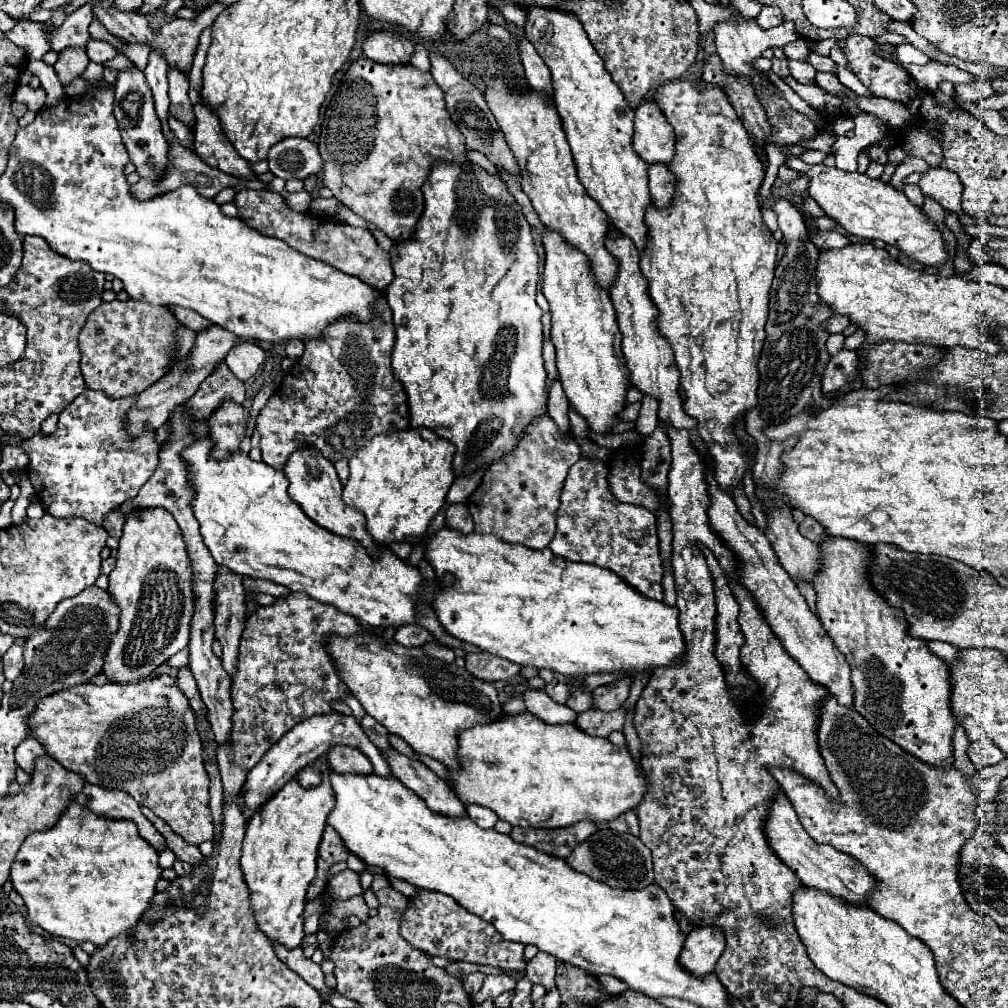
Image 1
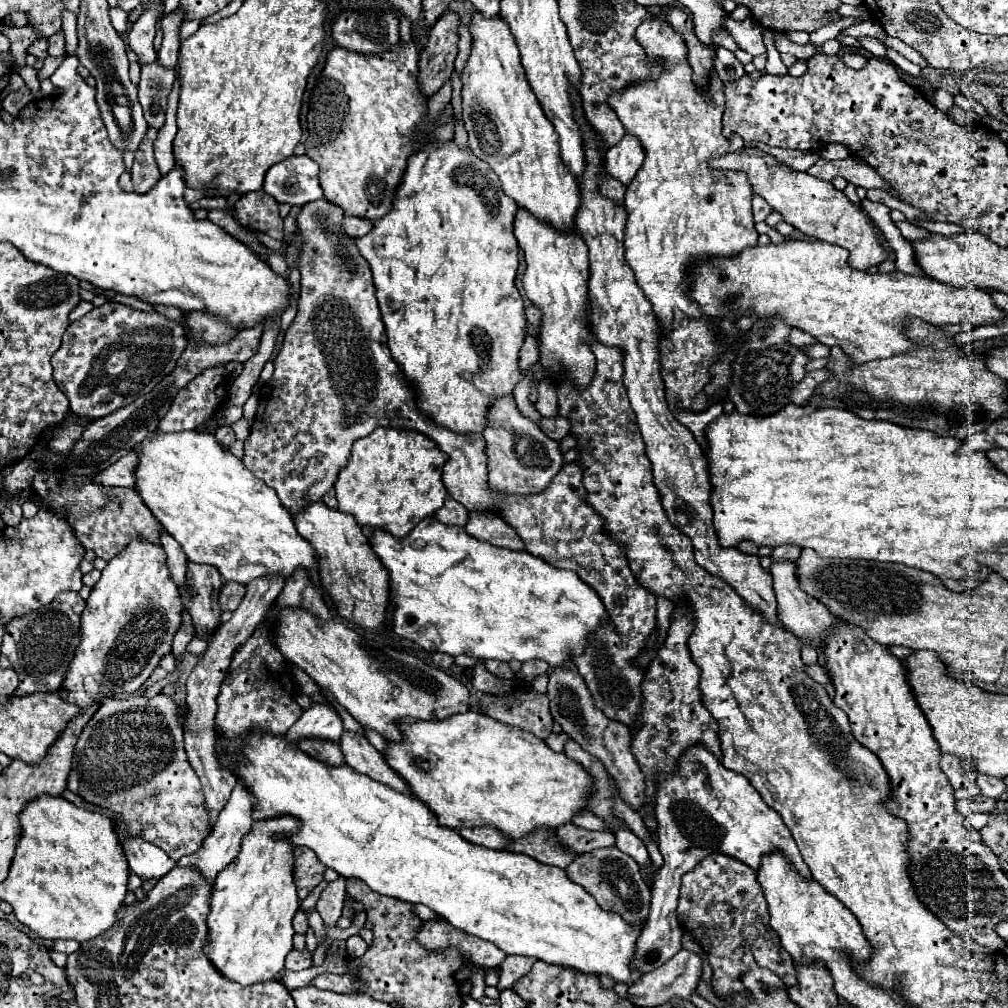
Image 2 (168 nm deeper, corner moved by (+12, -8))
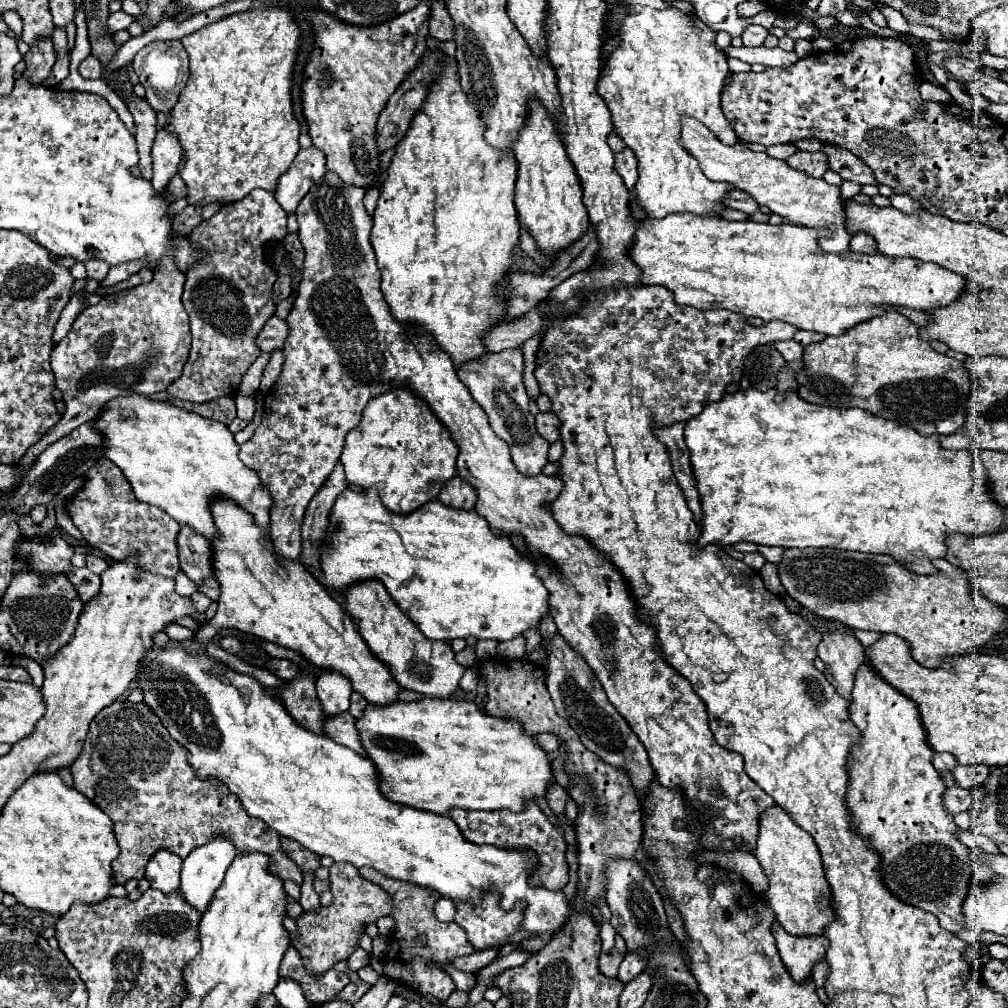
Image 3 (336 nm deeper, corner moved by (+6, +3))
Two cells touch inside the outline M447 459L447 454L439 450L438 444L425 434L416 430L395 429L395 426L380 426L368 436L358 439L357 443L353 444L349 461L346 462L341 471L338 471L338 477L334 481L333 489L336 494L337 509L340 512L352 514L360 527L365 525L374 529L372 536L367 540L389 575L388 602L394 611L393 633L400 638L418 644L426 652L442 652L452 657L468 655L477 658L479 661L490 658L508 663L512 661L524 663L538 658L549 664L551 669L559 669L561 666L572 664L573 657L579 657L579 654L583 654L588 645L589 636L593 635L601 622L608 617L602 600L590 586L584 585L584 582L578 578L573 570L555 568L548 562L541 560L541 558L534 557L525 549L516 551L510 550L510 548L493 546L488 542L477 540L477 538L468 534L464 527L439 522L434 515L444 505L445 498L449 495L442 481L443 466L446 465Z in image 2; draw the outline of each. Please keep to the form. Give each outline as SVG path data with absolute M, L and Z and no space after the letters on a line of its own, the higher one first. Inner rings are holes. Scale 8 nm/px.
M380 426L365 438L353 444L349 461L338 471L334 481L338 510L352 514L355 521L372 529L383 529L391 537L406 537L410 531L429 516L434 516L449 492L442 481L443 466L447 462L447 454L438 449L438 444L425 434L410 429L395 429L395 426Z
M434 516L421 520L406 537L391 537L383 529L374 529L372 536L367 540L389 575L388 602L394 611L393 633L400 638L411 640L414 644L418 644L426 652L442 652L452 657L468 655L477 658L479 661L490 658L508 663L512 661L524 663L538 658L549 664L551 669L559 669L561 666L572 664L573 657L579 657L579 654L583 654L588 645L589 636L593 635L601 622L608 617L606 608L604 608L598 594L590 586L584 585L584 582L578 578L573 570L555 568L548 562L541 560L541 558L534 557L525 549L519 551L510 550L510 548L493 546L488 542L477 540L477 538L468 534L464 527L442 524Z

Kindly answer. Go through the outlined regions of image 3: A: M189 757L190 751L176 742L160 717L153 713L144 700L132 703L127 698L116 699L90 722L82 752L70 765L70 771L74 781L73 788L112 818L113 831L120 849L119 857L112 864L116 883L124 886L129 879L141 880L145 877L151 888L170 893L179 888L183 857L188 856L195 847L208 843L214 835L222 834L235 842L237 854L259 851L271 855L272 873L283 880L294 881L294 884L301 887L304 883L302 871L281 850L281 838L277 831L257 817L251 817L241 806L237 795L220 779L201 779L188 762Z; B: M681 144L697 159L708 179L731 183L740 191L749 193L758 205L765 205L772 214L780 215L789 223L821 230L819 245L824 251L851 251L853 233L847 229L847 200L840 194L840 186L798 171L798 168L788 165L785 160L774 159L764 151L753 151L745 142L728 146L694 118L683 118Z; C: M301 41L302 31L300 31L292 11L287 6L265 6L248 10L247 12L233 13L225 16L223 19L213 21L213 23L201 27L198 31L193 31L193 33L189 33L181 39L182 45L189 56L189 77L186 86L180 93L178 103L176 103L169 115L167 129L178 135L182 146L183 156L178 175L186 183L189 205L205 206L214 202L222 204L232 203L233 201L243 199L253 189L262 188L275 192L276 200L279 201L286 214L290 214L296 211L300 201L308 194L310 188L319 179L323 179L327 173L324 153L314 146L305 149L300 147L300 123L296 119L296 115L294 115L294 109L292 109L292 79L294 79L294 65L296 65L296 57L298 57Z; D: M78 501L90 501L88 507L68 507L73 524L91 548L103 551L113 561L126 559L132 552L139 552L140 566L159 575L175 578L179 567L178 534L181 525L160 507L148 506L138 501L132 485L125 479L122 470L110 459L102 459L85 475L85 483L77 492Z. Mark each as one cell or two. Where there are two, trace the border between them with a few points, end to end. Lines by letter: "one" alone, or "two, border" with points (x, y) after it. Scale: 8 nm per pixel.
A: two, border (182, 858), (167, 848), (160, 848), (144, 865), (145, 876)
B: one
C: two, border (300, 147), (291, 163), (277, 177), (275, 191)
D: one

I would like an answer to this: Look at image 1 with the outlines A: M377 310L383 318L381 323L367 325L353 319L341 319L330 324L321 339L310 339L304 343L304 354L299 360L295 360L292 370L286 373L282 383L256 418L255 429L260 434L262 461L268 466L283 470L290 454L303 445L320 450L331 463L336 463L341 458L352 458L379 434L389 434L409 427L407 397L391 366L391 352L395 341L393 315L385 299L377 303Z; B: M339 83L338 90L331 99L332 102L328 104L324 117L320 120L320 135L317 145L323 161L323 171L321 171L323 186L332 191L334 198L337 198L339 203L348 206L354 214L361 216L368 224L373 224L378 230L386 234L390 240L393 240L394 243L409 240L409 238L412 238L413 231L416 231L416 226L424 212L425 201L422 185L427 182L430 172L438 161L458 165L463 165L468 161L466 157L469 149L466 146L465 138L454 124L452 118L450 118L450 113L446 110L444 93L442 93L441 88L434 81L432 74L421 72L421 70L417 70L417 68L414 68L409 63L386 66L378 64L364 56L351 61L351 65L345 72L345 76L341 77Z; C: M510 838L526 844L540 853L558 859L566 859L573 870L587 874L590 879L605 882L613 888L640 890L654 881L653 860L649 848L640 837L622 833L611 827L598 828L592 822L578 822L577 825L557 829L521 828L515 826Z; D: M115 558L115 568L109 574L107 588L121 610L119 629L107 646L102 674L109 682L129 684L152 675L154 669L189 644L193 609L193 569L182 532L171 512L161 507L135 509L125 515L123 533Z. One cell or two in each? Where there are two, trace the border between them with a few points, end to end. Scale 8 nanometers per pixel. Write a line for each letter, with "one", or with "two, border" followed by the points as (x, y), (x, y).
A: one
B: one
C: two, border (598, 828), (582, 841), (566, 858)
D: one

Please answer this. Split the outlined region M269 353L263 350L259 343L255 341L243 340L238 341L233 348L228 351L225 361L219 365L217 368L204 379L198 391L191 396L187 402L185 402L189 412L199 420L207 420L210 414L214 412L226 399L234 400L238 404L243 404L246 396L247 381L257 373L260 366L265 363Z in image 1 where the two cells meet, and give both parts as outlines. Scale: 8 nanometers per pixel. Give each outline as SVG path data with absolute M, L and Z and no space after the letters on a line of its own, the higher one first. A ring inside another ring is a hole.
M238 341L228 351L224 363L232 371L234 377L247 383L257 373L260 366L265 363L269 353L263 350L255 341Z
M223 362L201 382L198 391L185 404L196 419L206 421L226 399L243 404L247 397L246 390L245 382L234 377Z

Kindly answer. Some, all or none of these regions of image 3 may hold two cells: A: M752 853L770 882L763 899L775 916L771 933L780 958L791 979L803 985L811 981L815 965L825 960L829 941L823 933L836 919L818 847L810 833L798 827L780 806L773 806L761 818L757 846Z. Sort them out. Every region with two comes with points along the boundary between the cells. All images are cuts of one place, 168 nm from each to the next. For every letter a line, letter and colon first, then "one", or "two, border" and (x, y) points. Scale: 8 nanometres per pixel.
A: two, border (775, 922), (791, 934), (800, 937), (822, 934)

